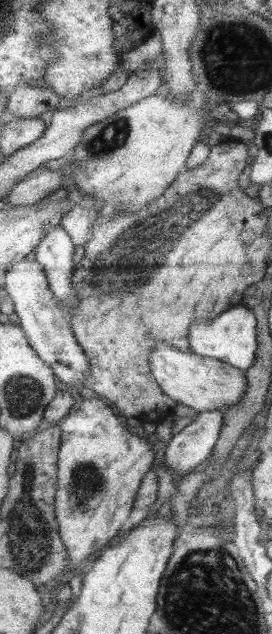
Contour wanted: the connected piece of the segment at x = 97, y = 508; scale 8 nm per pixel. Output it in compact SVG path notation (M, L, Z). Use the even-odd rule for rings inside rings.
M90 393L57 424L62 439L54 507L59 534L70 556L70 577L85 568L129 518L144 474L153 468L155 449L147 439L131 433L101 397Z

